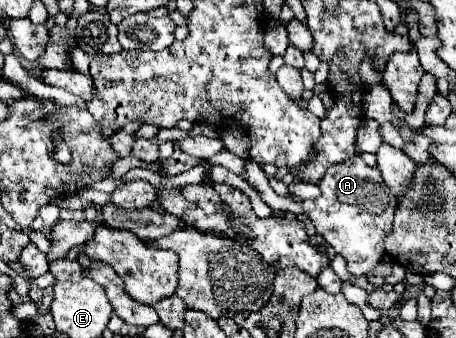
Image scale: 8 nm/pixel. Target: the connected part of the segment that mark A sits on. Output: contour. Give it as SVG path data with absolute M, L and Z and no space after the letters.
M359 155L335 163L327 169L321 185L321 197L307 199L301 203L303 213L313 221L315 229L323 239L345 257L347 267L353 275L365 275L385 255L383 239L391 231L397 197L383 183L379 171L369 167Z

